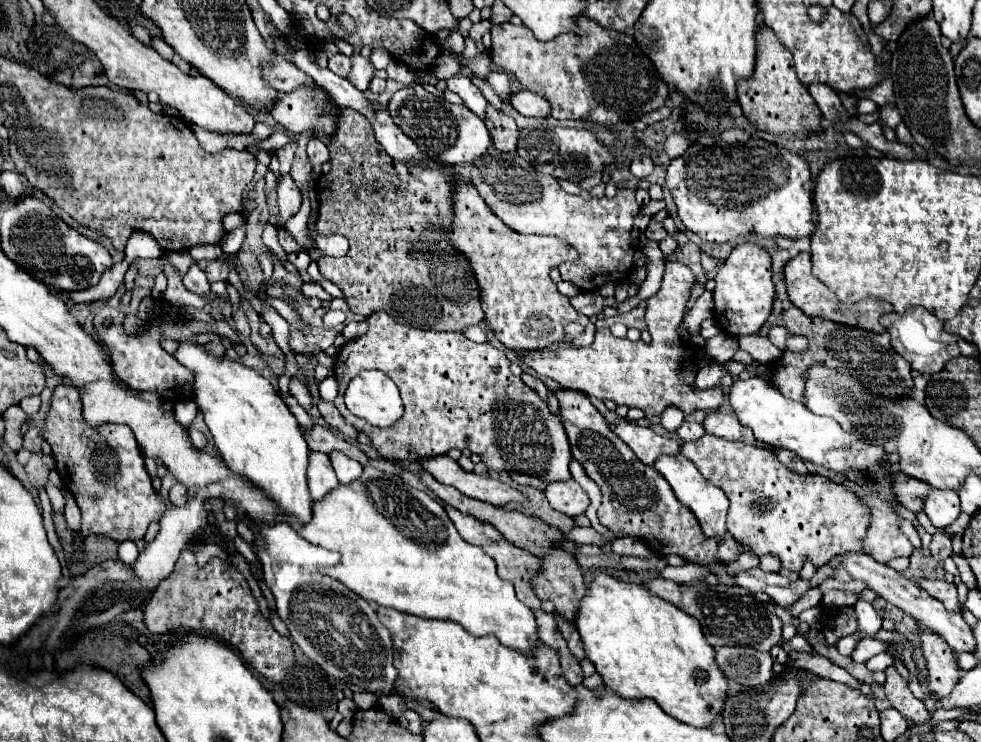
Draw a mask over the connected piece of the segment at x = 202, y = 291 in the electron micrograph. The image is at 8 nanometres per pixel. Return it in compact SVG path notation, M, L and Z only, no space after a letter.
M192 264L190 270L184 276L184 286L200 296L206 296L210 292L210 282L206 280L206 274L198 268L198 264Z

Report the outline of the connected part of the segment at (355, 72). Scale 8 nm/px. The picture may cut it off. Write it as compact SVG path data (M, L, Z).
M352 56L352 72L348 74L348 80L358 88L358 90L366 90L370 86L370 80L374 76L374 66L370 64L368 58L362 56Z

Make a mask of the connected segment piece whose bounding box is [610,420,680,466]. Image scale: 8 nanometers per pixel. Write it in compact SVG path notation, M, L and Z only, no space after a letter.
M618 420L618 422L610 424L610 428L648 466L652 466L654 460L662 454L678 454L680 452L680 446L672 438L664 438L650 428L642 428L638 424L632 424L632 422L626 422L626 420Z

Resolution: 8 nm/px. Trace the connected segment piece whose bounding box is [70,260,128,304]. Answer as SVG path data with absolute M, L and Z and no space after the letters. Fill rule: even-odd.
M118 262L114 264L112 268L108 268L104 274L102 274L102 280L98 286L92 286L88 290L80 290L80 292L72 292L70 298L78 304L88 304L88 302L96 302L96 300L108 300L116 294L118 286L122 284L124 280L124 274L128 270L128 262Z

